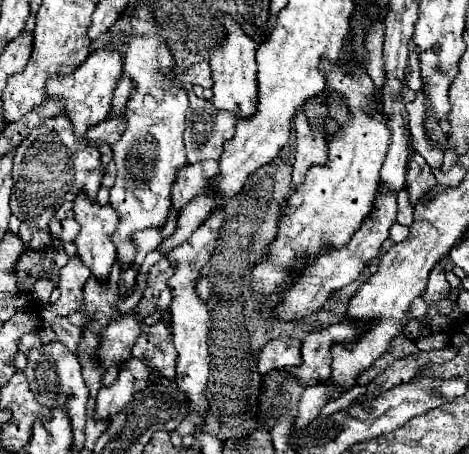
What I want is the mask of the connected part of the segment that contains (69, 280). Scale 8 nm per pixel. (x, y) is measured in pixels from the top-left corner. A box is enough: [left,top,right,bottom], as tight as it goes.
[42,255,90,317]

